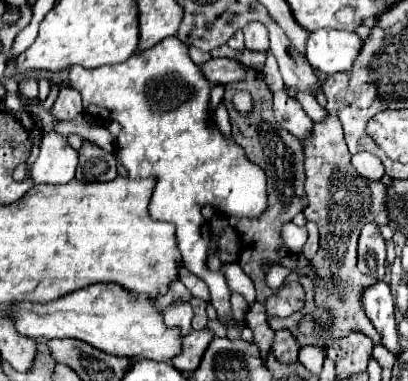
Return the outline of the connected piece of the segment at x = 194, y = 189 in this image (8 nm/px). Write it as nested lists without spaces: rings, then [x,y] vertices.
[[[167,37],[161,43],[145,49],[137,55],[131,55],[119,65],[101,65],[95,69],[85,69],[81,65],[69,67],[69,87],[77,89],[83,97],[83,111],[99,121],[117,119],[121,123],[121,133],[117,139],[119,161],[127,167],[129,179],[155,179],[151,193],[149,215],[155,221],[167,221],[175,225],[177,245],[183,257],[185,267],[203,279],[211,293],[211,303],[217,309],[217,315],[229,323],[235,323],[231,315],[229,297],[231,291],[225,283],[223,273],[207,269],[207,251],[211,245],[211,231],[207,221],[201,215],[203,205],[211,205],[215,211],[225,213],[227,217],[259,217],[267,209],[267,179],[261,167],[245,159],[245,151],[231,139],[225,137],[217,123],[213,121],[211,111],[211,83],[205,79],[199,65],[189,57],[189,47],[177,37]]]

